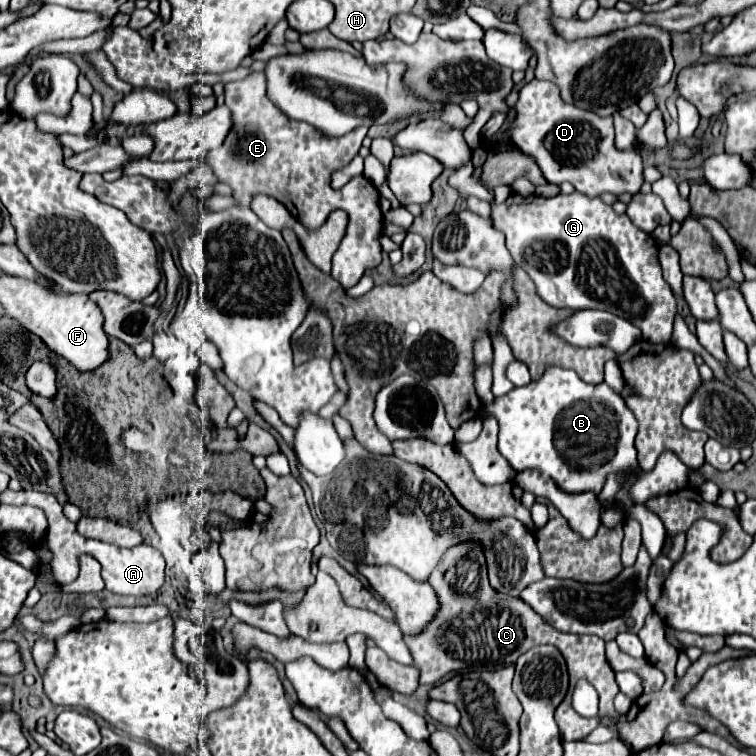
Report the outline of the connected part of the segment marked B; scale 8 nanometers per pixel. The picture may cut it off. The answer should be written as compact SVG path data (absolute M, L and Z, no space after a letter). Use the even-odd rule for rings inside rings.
M549 367L539 381L525 387L511 389L503 397L495 397L493 403L485 403L481 419L491 415L499 421L499 451L515 471L537 467L569 493L603 489L609 473L625 473L625 485L617 493L621 509L629 509L633 503L627 489L639 479L637 467L637 419L607 383L585 383L575 371Z

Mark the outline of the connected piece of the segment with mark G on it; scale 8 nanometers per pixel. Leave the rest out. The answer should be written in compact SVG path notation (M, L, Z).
M469 161L451 175L449 183L491 205L491 221L505 233L505 245L515 265L531 277L547 305L605 311L609 305L615 315L639 327L645 341L656 344L671 341L677 303L669 283L661 275L657 243L651 235L633 227L627 215L617 215L599 197L589 199L577 191L553 199L511 193L505 203L497 205L493 195L473 181L473 170Z

